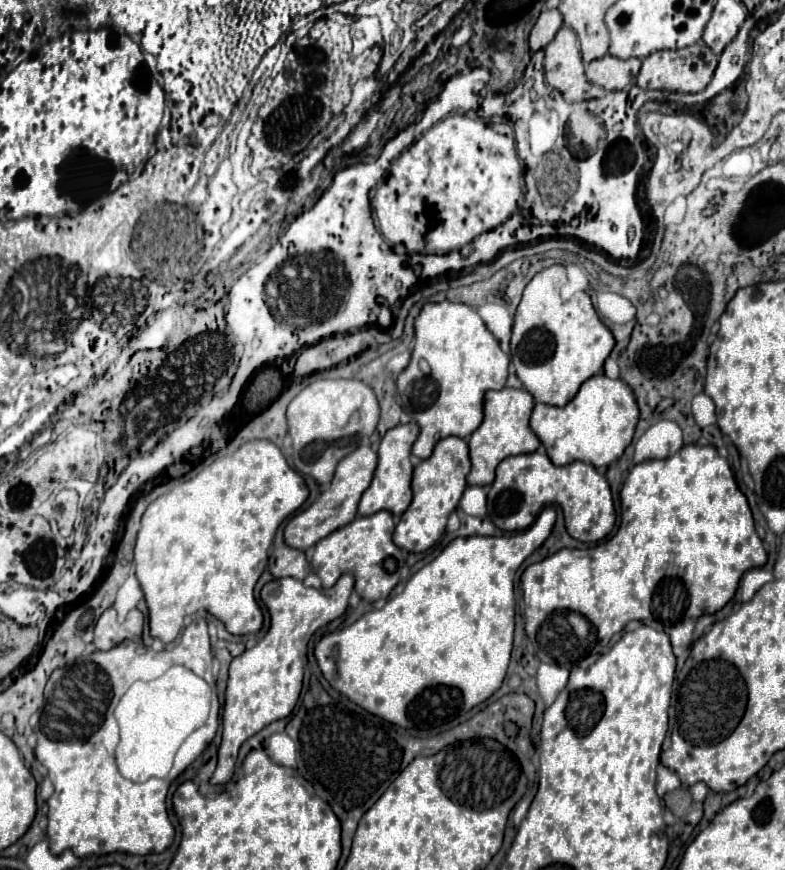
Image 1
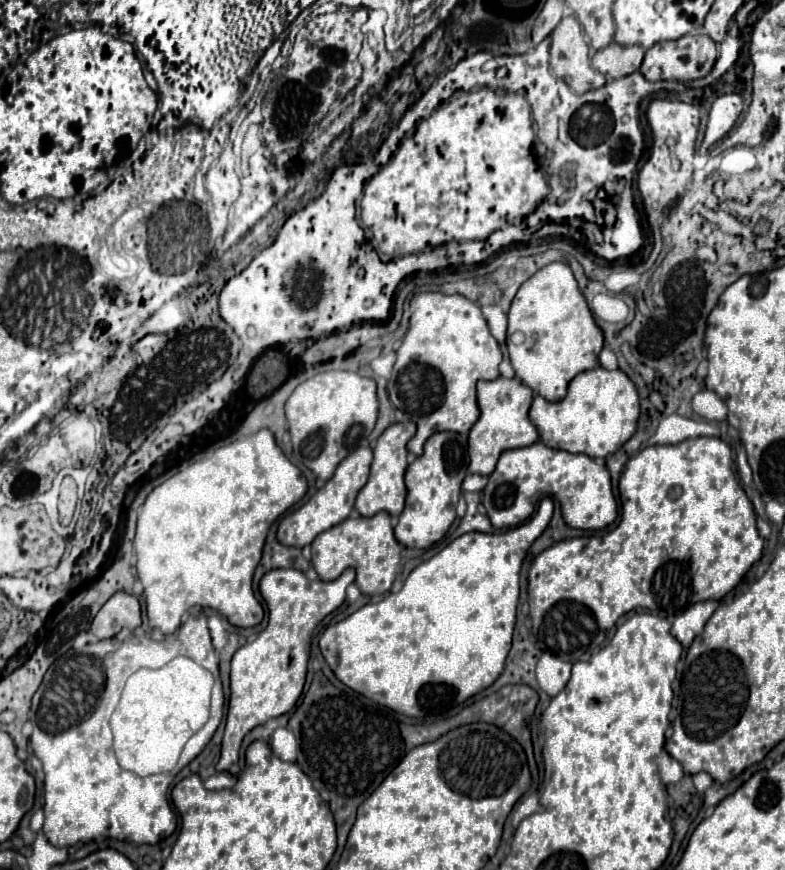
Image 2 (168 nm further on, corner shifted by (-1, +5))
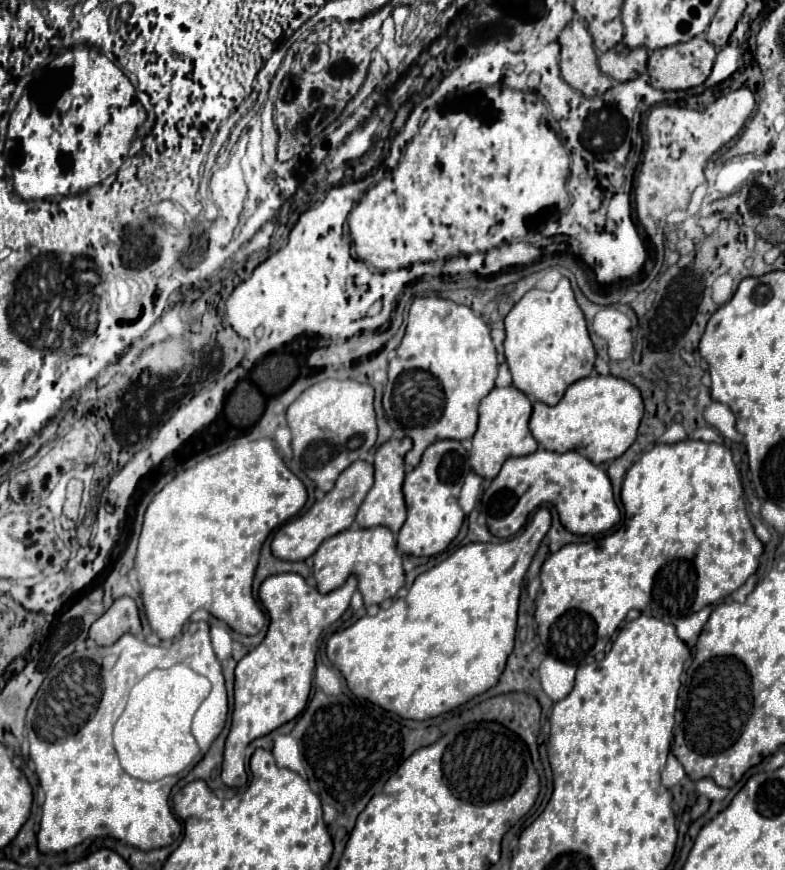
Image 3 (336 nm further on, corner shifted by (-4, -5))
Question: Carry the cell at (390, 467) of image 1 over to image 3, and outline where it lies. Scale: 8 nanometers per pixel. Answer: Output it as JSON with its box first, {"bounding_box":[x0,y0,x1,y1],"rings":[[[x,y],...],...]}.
{"bounding_box":[355,438,413,534],"rings":[[[403,438],[403,440],[387,440],[385,444],[379,446],[379,450],[375,452],[375,484],[369,490],[365,502],[361,504],[355,522],[361,528],[373,528],[373,526],[385,526],[389,530],[393,530],[393,534],[397,534],[405,522],[405,500],[403,500],[403,478],[405,478],[405,454],[411,450],[413,442],[411,438]]]}

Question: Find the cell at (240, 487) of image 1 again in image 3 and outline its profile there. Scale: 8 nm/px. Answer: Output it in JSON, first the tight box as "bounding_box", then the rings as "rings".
{"bounding_box":[135,438,307,640],"rings":[[[271,438],[229,446],[167,482],[147,506],[135,558],[143,608],[151,630],[161,640],[173,640],[181,634],[185,620],[189,620],[195,610],[205,608],[215,618],[227,622],[231,630],[247,636],[257,634],[265,626],[265,614],[251,592],[259,550],[265,538],[277,526],[299,514],[305,502],[307,492],[303,482],[285,466]]]}

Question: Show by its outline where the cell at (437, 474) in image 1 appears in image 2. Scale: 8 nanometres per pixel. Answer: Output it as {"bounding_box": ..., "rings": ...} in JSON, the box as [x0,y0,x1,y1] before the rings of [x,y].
{"bounding_box":[394,432,468,548],"rings":[[[436,432],[434,436],[430,436],[430,440],[424,446],[424,454],[418,456],[406,470],[406,488],[408,488],[408,496],[406,496],[406,508],[400,514],[400,520],[394,527],[394,536],[400,544],[408,546],[408,548],[428,548],[434,542],[438,542],[450,528],[450,524],[456,518],[456,504],[462,492],[462,482],[464,476],[468,474],[468,444],[466,444],[466,436],[458,434],[458,432]]]}

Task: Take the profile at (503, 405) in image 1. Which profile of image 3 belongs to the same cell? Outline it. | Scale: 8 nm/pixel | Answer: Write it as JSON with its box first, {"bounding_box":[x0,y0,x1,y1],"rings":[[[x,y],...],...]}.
{"bounding_box":[469,386,537,480],"rings":[[[515,386],[493,388],[481,400],[479,426],[473,436],[473,448],[469,452],[471,466],[479,476],[493,480],[499,474],[499,470],[507,458],[527,456],[537,450],[537,442],[529,432],[529,418],[531,418],[531,400]]]}

